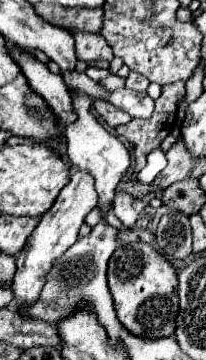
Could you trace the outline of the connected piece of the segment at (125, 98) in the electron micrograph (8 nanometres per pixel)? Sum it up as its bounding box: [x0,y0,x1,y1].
[109,88,153,118]

